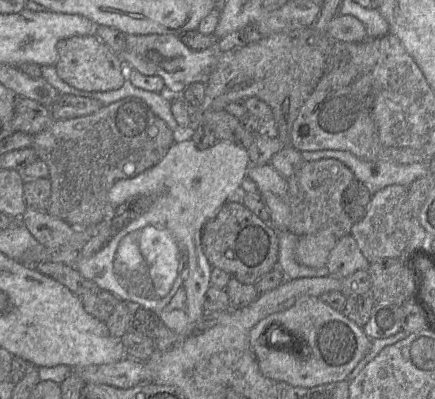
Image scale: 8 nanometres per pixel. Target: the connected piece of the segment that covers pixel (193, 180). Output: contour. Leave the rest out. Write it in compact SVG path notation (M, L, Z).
M175 131L175 141L165 157L155 166L141 174L116 182L108 192L108 201L113 207L125 203L135 196L152 198L152 206L121 231L129 233L152 225L168 229L178 247L178 273L170 292L161 299L147 299L139 296L140 305L155 312L165 326L179 337L197 332L197 323L204 314L204 296L211 286L213 266L206 258L201 235L205 223L219 210L229 196L241 186L250 167L245 148L231 141L218 140L205 150L199 150L190 139L191 133Z

